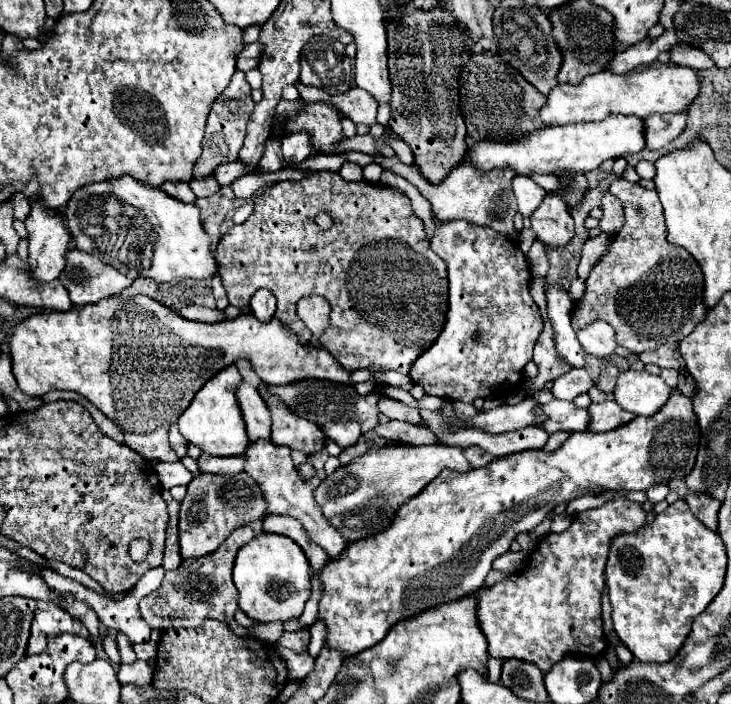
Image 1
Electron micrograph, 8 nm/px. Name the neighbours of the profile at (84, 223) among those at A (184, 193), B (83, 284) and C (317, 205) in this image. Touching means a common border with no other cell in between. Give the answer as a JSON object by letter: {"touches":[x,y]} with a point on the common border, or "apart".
{"A":{"touches":[174,197]},"B":{"touches":[103,261]},"C":{"touches":[217,262]}}

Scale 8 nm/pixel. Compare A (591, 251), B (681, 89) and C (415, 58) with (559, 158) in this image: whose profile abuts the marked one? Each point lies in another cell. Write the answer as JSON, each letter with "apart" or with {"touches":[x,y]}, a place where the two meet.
{"A":"apart","B":{"touches":[596,120]},"C":{"touches":[463,153]}}

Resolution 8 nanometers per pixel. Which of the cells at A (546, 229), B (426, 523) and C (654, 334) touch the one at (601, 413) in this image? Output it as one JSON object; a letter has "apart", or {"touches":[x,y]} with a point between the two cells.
{"A":"apart","B":{"touches":[613,429]},"C":"apart"}

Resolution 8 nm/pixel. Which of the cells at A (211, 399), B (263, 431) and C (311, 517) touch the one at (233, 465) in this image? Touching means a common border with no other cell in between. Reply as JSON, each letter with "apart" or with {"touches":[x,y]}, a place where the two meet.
{"A":{"touches":[222,456]},"B":"apart","C":{"touches":[244,461]}}

